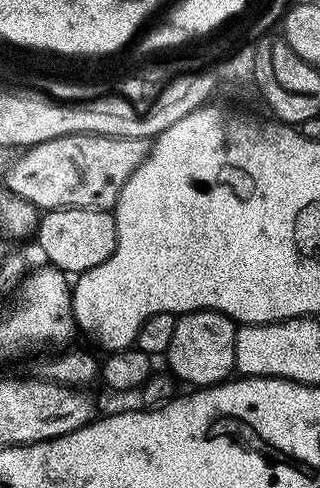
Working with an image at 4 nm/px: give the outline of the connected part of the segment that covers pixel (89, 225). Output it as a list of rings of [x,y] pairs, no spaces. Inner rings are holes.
[[[67,207],[46,211],[36,227],[35,240],[52,265],[69,274],[80,274],[103,263],[115,250],[116,226],[110,211]]]

